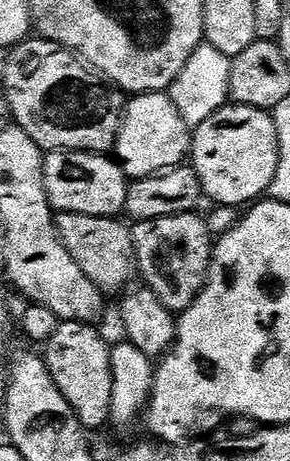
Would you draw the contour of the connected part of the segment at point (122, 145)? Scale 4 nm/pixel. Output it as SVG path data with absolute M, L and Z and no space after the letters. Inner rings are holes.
M169 93L136 94L126 103L113 153L127 179L150 178L183 165L187 161L191 141L192 128L184 116L180 116L180 108L176 108Z

